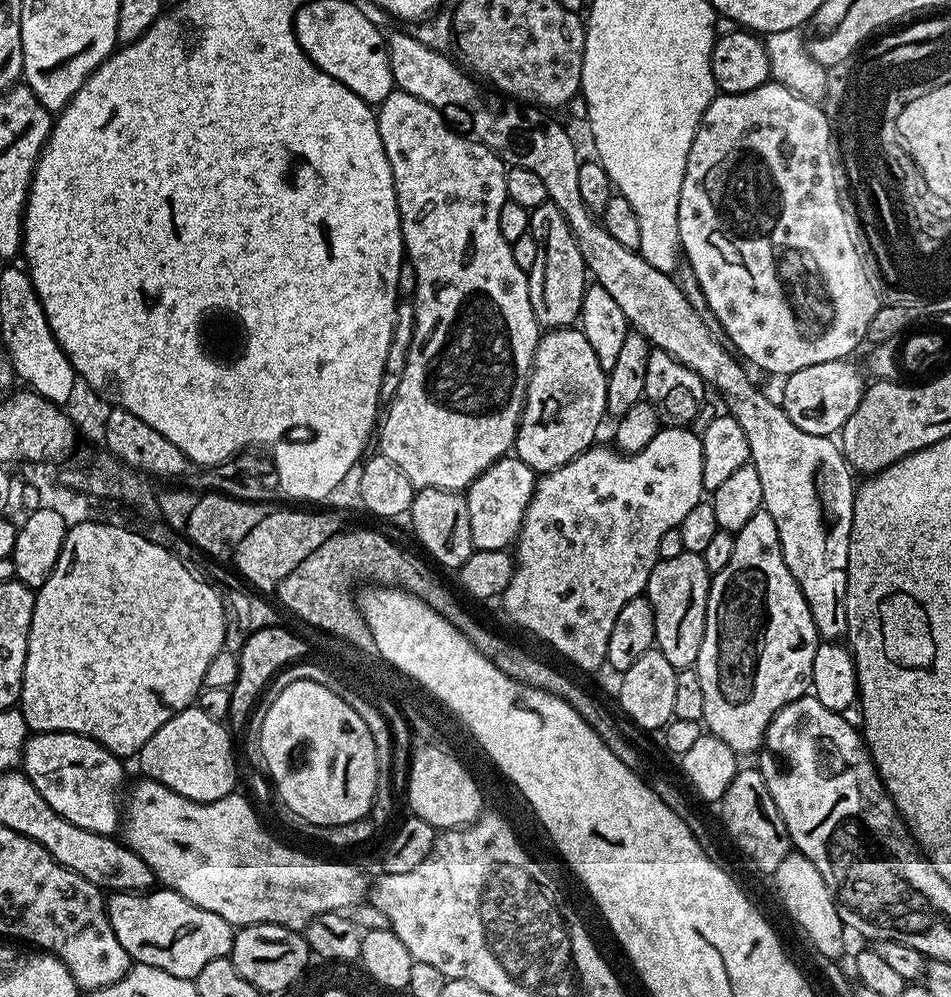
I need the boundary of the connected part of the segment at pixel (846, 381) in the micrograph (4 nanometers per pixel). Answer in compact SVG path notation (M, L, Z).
M851 359L818 362L818 366L794 368L787 373L788 381L784 384L782 407L794 426L807 434L835 437L844 427L846 418L858 410L866 387L866 376Z

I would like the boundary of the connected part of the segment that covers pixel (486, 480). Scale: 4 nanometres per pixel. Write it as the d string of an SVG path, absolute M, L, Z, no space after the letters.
M514 454L504 456L491 464L485 472L478 474L478 478L474 478L472 485L466 490L466 499L470 510L472 547L475 551L502 552L515 545L526 506L536 489L537 479L538 473Z

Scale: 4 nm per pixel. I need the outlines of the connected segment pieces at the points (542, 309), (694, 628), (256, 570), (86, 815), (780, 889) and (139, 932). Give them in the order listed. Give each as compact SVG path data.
M545 202L542 206L531 209L528 217L528 227L530 229L530 235L532 235L534 242L538 246L538 258L534 258L534 266L527 272L528 289L530 290L530 306L534 310L534 318L540 324L541 329L551 330L558 328L558 322L568 320L568 318L570 318L570 312L550 310L550 308L552 308L550 296L548 296L548 292L544 292L544 290L548 290L546 278L550 276L550 274L546 274L546 272L550 272L552 266L556 266L556 272L558 272L558 266L568 266L568 264L572 264L570 268L574 268L574 274L576 274L576 296L578 296L578 292L584 292L586 287L584 259L578 250L574 234L570 230L570 226L566 222L562 210L558 210L558 206L554 206L551 202Z
M683 552L678 558L657 559L648 579L646 595L654 610L655 647L677 670L691 668L702 650L702 634L706 630L706 602L712 585L703 555Z
M288 507L292 508L284 508L281 512L280 509L273 510L266 518L262 518L262 522L258 522L258 526L254 526L254 530L250 530L250 534L246 534L246 538L242 538L242 542L238 542L232 555L232 562L237 568L235 571L253 589L264 594L275 593L279 583L304 558L314 553L314 550L318 549L318 546L322 546L331 536L338 535L342 531L338 518L340 516L335 511L303 512L300 509L303 507Z
M37 732L24 741L22 771L30 778L34 790L38 790L38 794L42 794L42 798L62 814L62 818L103 836L113 835L122 824L122 789L125 784L124 768L120 764L123 764L121 757L102 747L97 740L73 732Z
M793 850L782 860L782 866L778 866L774 880L776 892L780 895L785 910L792 915L793 922L808 935L809 942L817 948L816 952L830 960L839 961L840 955L844 952L844 935L846 935L840 917L842 909L837 904L830 886L826 886L826 878L818 874L818 866L814 866L814 862L810 862L810 858L806 858L801 852Z
M160 886L155 890L149 890L143 894L137 894L135 892L114 892L107 897L106 903L108 905L108 917L114 926L114 932L118 934L118 942L122 942L122 946L126 946L129 956L132 957L136 964L154 966L158 970L166 970L166 974L174 974L174 978L195 981L196 975L198 975L204 966L209 965L210 962L214 962L214 958L228 956L232 951L233 925L228 924L226 918L218 918L218 914L210 914L210 910L202 910L198 906L194 906L194 902L182 898L182 894L172 891L171 888Z

